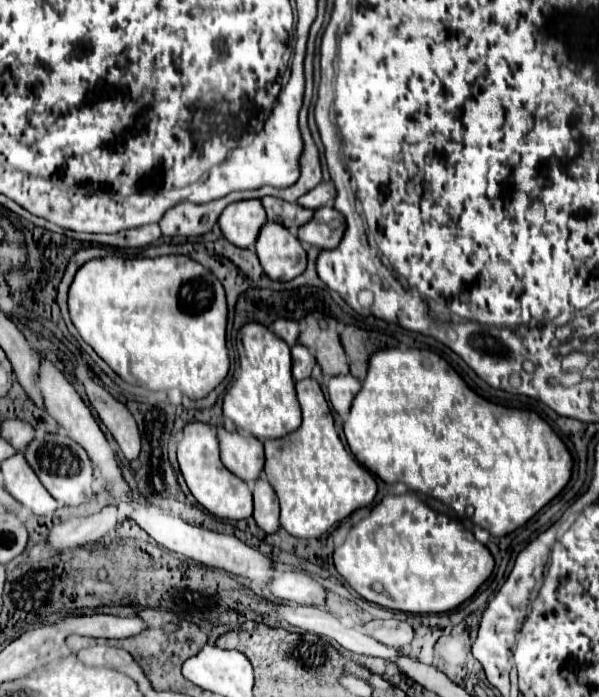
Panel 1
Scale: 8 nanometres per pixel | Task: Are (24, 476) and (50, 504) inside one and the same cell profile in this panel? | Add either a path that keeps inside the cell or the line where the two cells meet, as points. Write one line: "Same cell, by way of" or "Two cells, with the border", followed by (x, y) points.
Same cell, by way of (34, 492)

